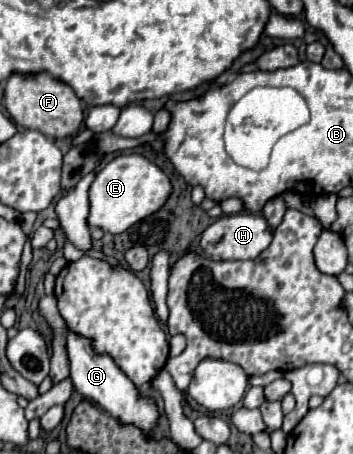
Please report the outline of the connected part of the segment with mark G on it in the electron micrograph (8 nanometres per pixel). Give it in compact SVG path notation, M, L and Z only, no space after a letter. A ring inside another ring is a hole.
M67 334L67 352L71 362L71 380L75 390L97 402L111 418L115 418L123 426L135 426L143 434L151 434L159 424L159 410L153 398L145 398L139 394L137 386L119 370L119 366L109 356L99 356L93 352L91 342L79 334Z

